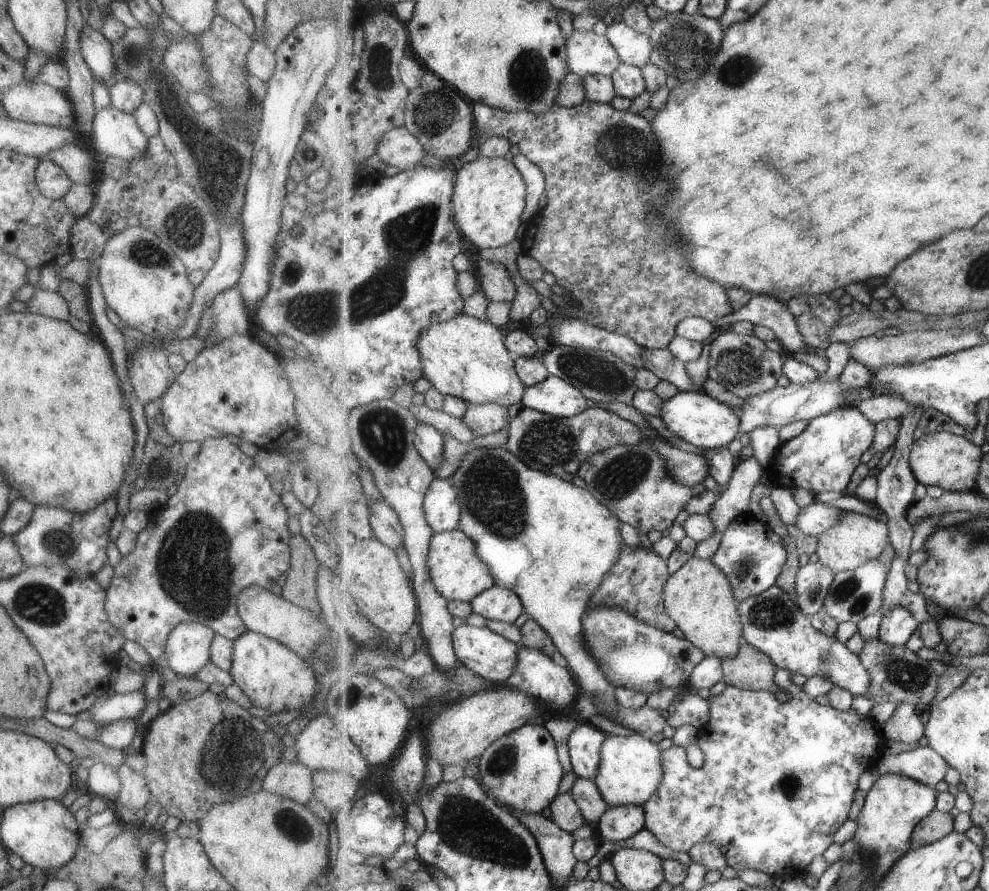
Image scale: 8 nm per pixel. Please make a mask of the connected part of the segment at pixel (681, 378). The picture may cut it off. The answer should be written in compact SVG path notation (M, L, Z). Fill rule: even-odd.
M644 347L644 368L656 372L661 380L676 386L678 391L697 391L692 376L687 372L685 363L673 351L667 349L648 349Z

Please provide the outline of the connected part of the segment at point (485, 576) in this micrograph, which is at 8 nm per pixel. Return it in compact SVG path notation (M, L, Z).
M461 530L436 533L430 546L431 578L448 601L469 601L495 586L491 569L478 555L475 541Z

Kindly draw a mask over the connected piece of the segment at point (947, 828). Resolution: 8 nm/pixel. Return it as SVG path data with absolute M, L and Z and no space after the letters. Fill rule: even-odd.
M935 809L915 827L911 837L912 848L916 849L933 844L951 834L953 830L955 830L953 828L953 816Z

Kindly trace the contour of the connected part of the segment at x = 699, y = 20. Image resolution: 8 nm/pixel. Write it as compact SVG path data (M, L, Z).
M682 10L665 13L653 21L649 36L654 43L651 63L679 81L696 81L705 74L710 62L720 53L727 28L722 25L721 19L705 16L701 12L687 14Z

